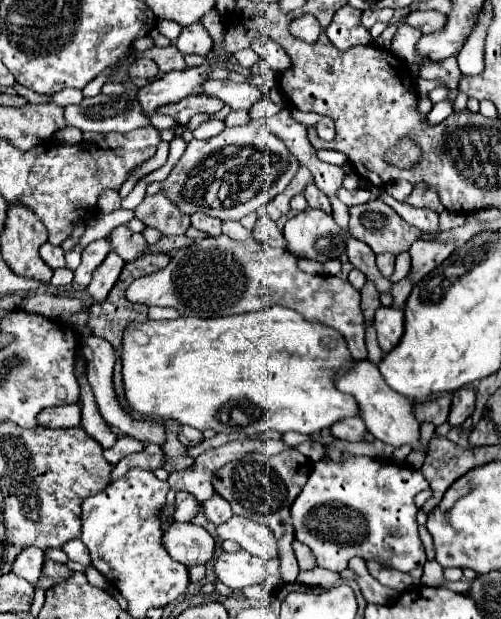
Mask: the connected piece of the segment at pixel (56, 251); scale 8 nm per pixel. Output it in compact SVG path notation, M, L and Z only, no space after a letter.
M45 242L45 244L39 248L39 254L41 254L41 258L45 260L45 264L47 264L49 268L53 268L53 270L65 266L65 256L63 256L63 248L61 248L61 246L51 246L49 242Z

